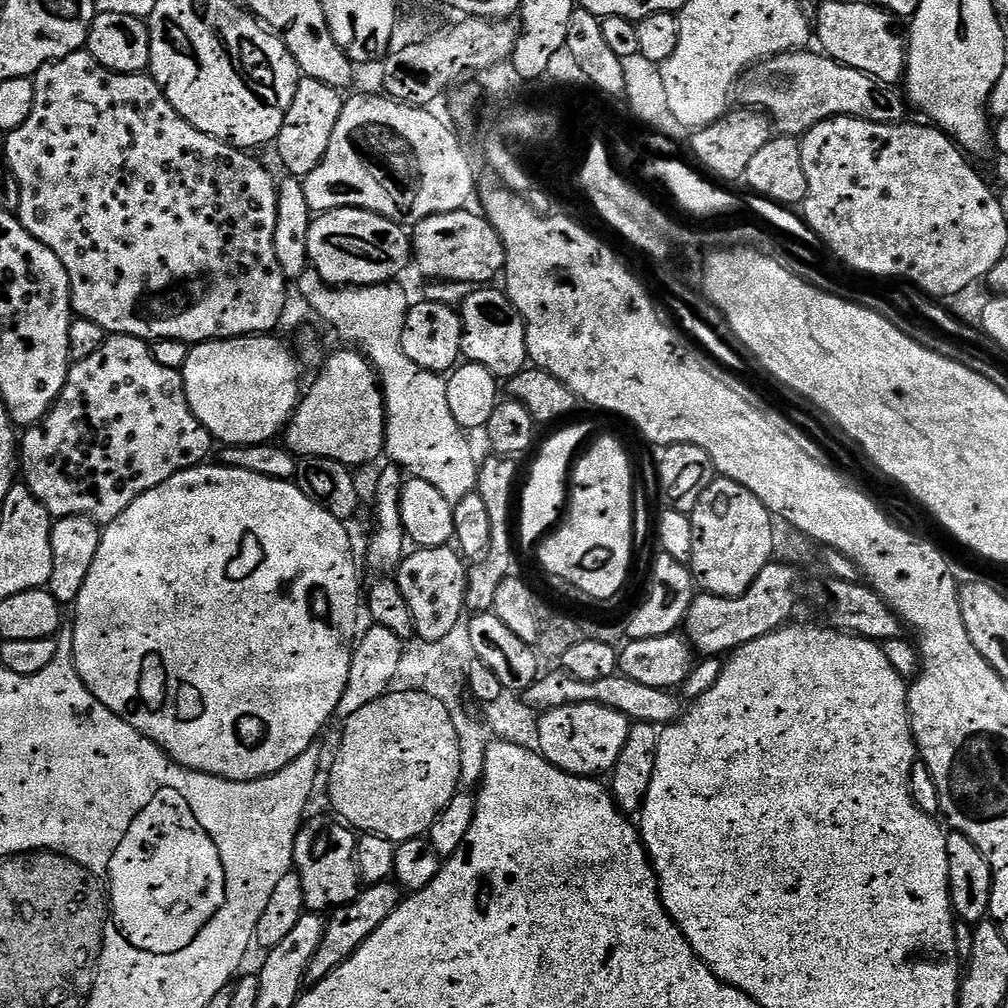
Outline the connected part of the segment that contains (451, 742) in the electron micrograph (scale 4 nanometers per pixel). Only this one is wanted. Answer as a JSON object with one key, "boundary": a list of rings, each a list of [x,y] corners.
{"boundary":[[[389,690],[383,696],[379,696],[374,702],[362,706],[352,716],[347,717],[342,724],[342,742],[341,749],[338,750],[338,758],[335,759],[334,768],[330,770],[326,777],[326,793],[331,811],[349,828],[357,833],[363,834],[369,832],[375,836],[381,836],[392,841],[393,844],[401,844],[407,840],[419,840],[425,834],[431,833],[432,824],[442,814],[442,810],[449,804],[456,795],[458,795],[459,786],[459,740],[455,734],[454,724],[451,721],[450,713],[442,706],[437,699],[430,697],[429,694],[421,692],[402,692],[399,690]]]}

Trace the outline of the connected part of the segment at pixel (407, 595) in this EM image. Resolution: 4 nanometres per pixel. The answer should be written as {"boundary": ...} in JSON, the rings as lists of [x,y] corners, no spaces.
{"boundary":[[[452,546],[417,547],[415,551],[413,556],[405,555],[400,561],[394,572],[394,583],[412,615],[413,633],[423,643],[436,643],[450,634],[460,620],[465,619],[469,565],[463,555]]]}

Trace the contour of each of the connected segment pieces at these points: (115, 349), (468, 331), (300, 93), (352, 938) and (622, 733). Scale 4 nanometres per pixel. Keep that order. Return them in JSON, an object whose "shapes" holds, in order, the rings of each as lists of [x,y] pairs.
{"shapes":[[[[115,334],[109,335],[105,339],[104,345],[98,350],[94,350],[94,354],[90,354],[90,358],[77,360],[69,367],[68,381],[60,397],[53,402],[47,416],[39,424],[31,425],[25,432],[28,433],[25,436],[23,433],[22,443],[18,448],[18,464],[22,469],[23,483],[27,484],[29,490],[48,507],[48,513],[54,518],[91,516],[97,522],[107,522],[118,518],[118,514],[122,514],[122,510],[126,510],[126,506],[130,506],[130,502],[134,502],[142,494],[146,494],[146,490],[154,490],[154,486],[166,482],[166,478],[170,478],[174,474],[203,465],[209,459],[208,451],[214,447],[212,436],[190,410],[184,389],[183,375],[175,368],[162,366],[162,362],[158,362],[158,358],[154,358],[149,341],[139,340],[136,336]]],[[[480,286],[472,290],[458,308],[460,321],[464,323],[462,356],[465,361],[486,366],[486,370],[496,375],[497,381],[507,382],[523,372],[529,363],[528,328],[507,291],[492,287],[496,286]]],[[[301,79],[298,90],[294,94],[294,102],[290,102],[290,110],[286,110],[286,118],[282,122],[282,130],[276,136],[274,149],[280,155],[289,177],[303,178],[309,176],[322,162],[326,154],[326,146],[330,146],[330,137],[334,135],[334,126],[338,126],[338,118],[344,109],[345,97],[341,89],[326,86],[317,80]]],[[[395,882],[370,884],[356,895],[354,902],[335,909],[327,917],[324,937],[318,950],[314,950],[314,958],[308,967],[307,979],[312,982],[325,980],[335,968],[342,966],[342,962],[350,959],[362,946],[362,942],[366,942],[366,938],[370,938],[370,934],[374,934],[374,930],[378,930],[378,926],[382,926],[382,922],[386,922],[390,914],[394,914],[401,899],[402,889]]],[[[571,704],[547,709],[538,722],[538,751],[546,757],[555,768],[569,772],[572,776],[599,777],[599,772],[611,773],[618,762],[618,754],[622,754],[622,746],[626,746],[630,721],[618,710],[612,710],[601,704]]]]}

